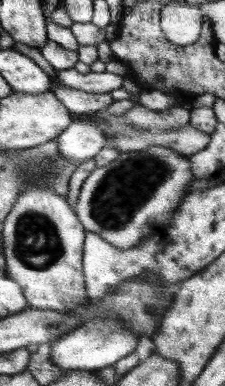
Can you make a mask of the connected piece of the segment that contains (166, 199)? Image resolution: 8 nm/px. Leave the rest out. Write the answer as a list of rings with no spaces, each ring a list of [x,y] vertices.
[[[153,145],[146,150],[122,152],[112,163],[98,167],[83,181],[74,211],[85,232],[96,233],[118,249],[134,247],[142,238],[152,234],[151,226],[169,224],[170,216],[179,208],[186,192],[186,185],[194,180],[190,159],[170,148]]]

